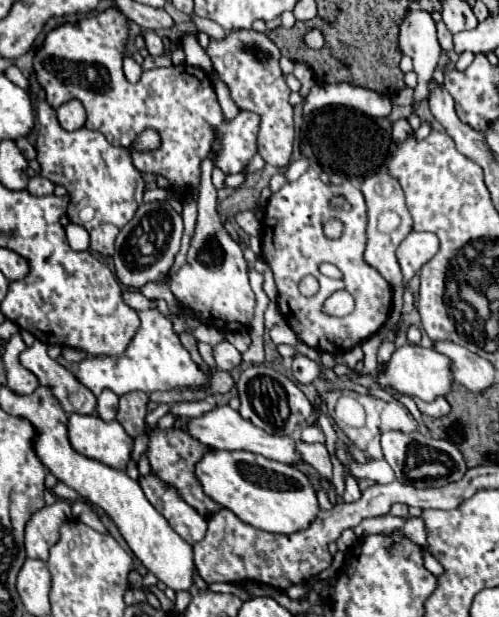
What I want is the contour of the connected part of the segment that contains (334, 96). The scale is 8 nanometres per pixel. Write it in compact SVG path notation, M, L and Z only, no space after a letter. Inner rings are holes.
M317 84L311 88L311 94L305 98L303 112L309 114L317 108L341 104L369 114L371 118L389 118L391 100L383 94L377 94L367 88L351 84Z

